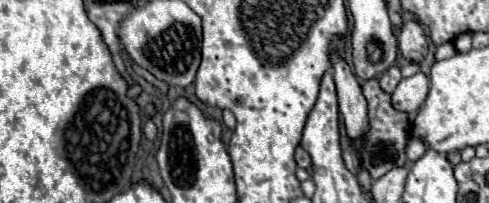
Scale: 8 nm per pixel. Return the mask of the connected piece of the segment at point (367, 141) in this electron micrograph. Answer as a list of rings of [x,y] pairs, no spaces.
[[[377,78],[363,82],[363,96],[367,98],[367,104],[369,104],[369,108],[367,108],[369,130],[361,138],[351,140],[351,152],[361,162],[359,168],[369,172],[371,180],[377,180],[377,178],[385,176],[389,170],[407,164],[405,146],[409,142],[409,114],[397,112],[391,106],[391,96],[381,90]]]

